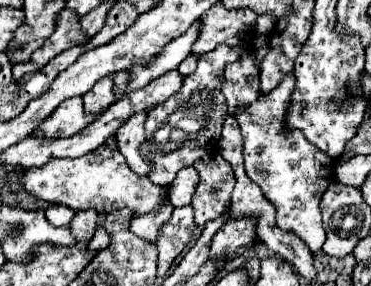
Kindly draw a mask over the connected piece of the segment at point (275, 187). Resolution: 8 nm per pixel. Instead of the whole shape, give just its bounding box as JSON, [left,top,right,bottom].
[237,71,333,253]

